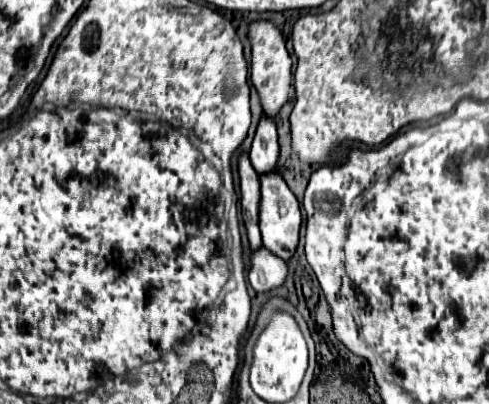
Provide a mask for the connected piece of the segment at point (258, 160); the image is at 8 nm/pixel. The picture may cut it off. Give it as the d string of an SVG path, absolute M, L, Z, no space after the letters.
M263 115L249 151L251 163L257 173L275 171L279 159L279 143L277 143L277 125L271 117Z

